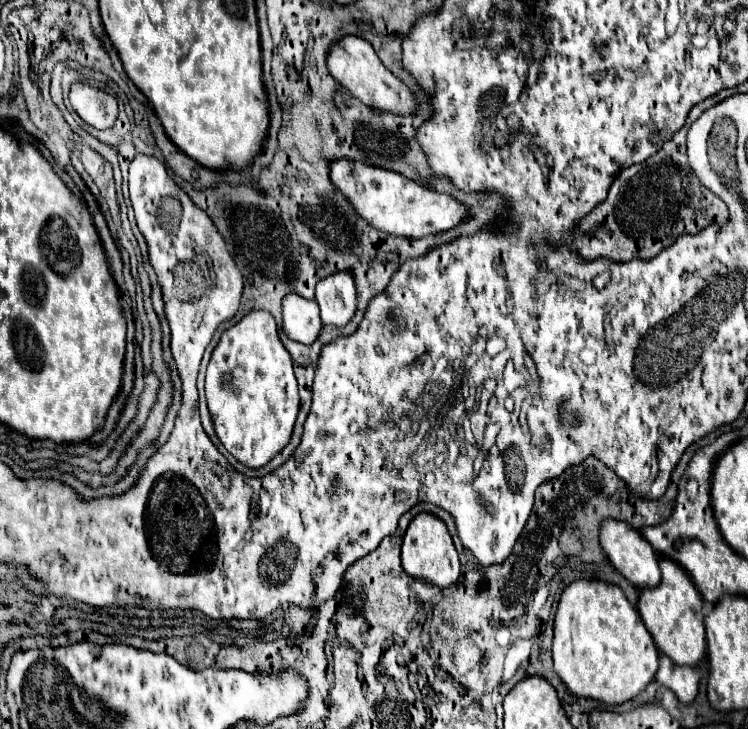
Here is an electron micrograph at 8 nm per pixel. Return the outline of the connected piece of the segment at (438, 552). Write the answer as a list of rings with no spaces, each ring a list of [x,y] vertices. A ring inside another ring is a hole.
[[[422,512],[410,522],[402,540],[402,566],[410,576],[428,580],[440,588],[448,588],[458,580],[460,576],[458,552],[454,548],[454,542],[446,524],[438,516]]]

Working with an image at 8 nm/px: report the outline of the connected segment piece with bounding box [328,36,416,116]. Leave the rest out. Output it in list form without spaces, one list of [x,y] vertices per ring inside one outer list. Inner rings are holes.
[[[344,36],[336,44],[332,44],[332,52],[328,52],[328,68],[336,80],[360,102],[374,108],[376,112],[392,112],[400,116],[408,116],[416,112],[416,100],[414,94],[408,90],[408,86],[396,78],[388,68],[380,62],[374,48],[356,36]]]

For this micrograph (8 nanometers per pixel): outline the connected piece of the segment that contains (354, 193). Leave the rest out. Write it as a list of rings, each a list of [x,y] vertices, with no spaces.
[[[342,160],[332,164],[330,178],[334,188],[342,196],[348,196],[356,212],[366,222],[370,222],[374,228],[380,228],[382,232],[388,232],[392,236],[422,238],[428,234],[446,232],[450,228],[456,228],[464,220],[468,220],[468,208],[456,198],[452,198],[450,194],[442,194],[438,190],[416,184],[392,170],[366,166],[362,162]]]

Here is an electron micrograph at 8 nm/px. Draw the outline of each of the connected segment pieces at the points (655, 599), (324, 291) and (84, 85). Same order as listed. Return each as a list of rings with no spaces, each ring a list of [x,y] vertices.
[[[660,558],[660,570],[662,582],[656,588],[644,588],[640,592],[638,612],[662,654],[670,656],[676,664],[696,666],[706,652],[702,596],[692,584],[690,576],[676,562]]]
[[[348,272],[326,276],[316,286],[316,302],[326,326],[346,326],[356,312],[356,288],[352,276]]]
[[[72,82],[70,104],[86,124],[98,130],[112,128],[118,118],[116,98],[88,82]]]

